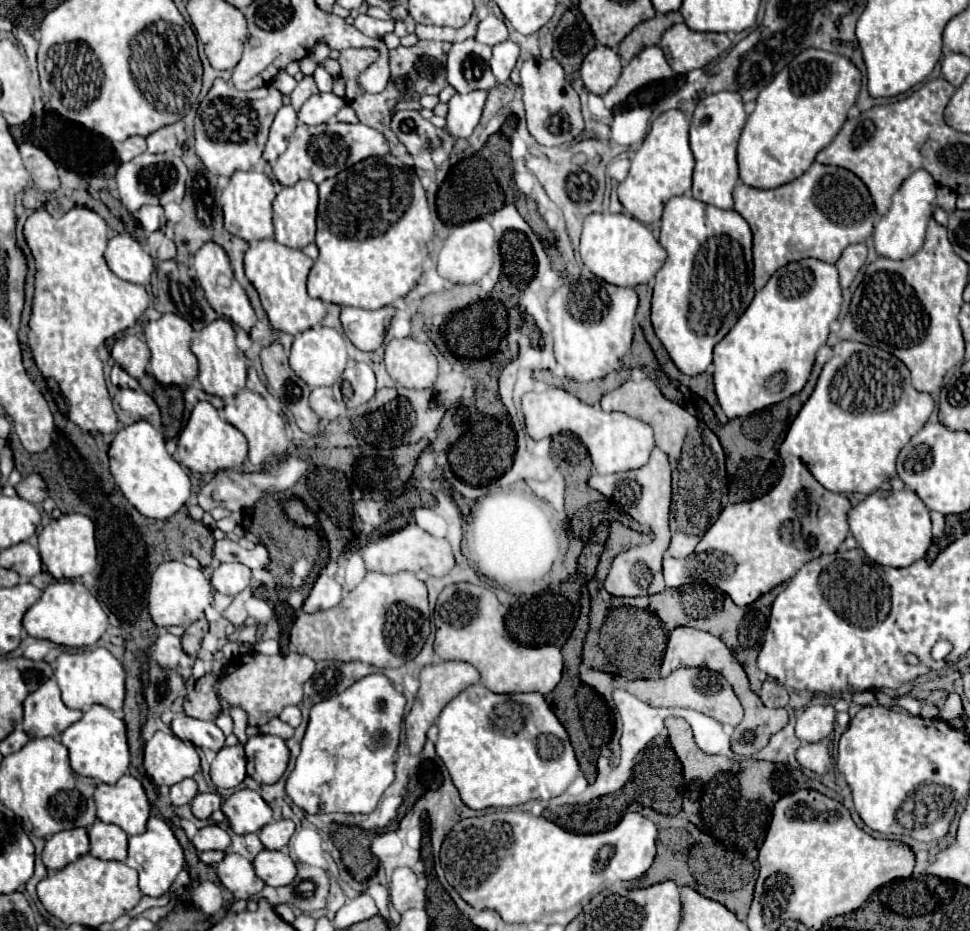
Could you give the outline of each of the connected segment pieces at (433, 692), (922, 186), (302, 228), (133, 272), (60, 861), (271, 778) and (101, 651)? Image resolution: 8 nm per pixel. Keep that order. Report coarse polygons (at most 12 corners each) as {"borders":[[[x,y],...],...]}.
{"borders":[[[468,662],[422,668],[420,690],[404,720],[410,754],[444,706],[480,682]],[[912,172],[874,226],[876,252],[918,252],[936,208],[936,182]],[[300,180],[274,200],[276,240],[314,242],[318,186]],[[130,234],[108,242],[106,262],[118,278],[150,284],[152,256]],[[86,828],[48,838],[42,862],[60,870],[90,850]],[[256,734],[244,746],[248,776],[274,784],[290,750],[278,736]],[[106,648],[62,652],[68,708],[124,704],[124,668]]]}

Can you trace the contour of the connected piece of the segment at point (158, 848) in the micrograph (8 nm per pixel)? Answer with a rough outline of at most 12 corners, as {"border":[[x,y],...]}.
{"border":[[152,816],[130,836],[126,864],[142,894],[168,892],[184,868],[172,828]]}

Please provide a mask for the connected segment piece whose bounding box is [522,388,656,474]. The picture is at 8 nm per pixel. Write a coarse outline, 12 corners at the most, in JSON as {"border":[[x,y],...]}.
{"border":[[562,388],[522,398],[526,432],[572,432],[594,472],[644,466],[652,428]]}

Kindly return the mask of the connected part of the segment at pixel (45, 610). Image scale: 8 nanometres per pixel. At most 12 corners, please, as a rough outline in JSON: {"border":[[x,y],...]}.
{"border":[[56,580],[24,628],[68,648],[94,646],[108,616],[80,580]]}

